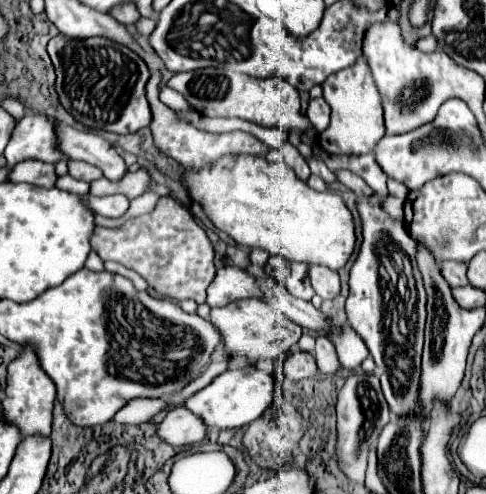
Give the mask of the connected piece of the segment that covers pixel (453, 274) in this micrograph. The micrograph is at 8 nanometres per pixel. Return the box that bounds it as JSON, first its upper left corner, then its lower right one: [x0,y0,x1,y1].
[442,261,470,287]

